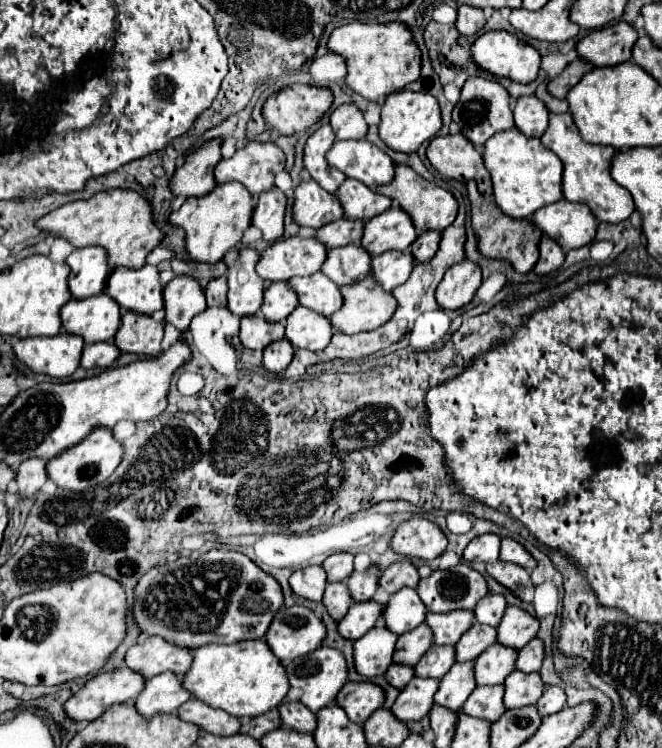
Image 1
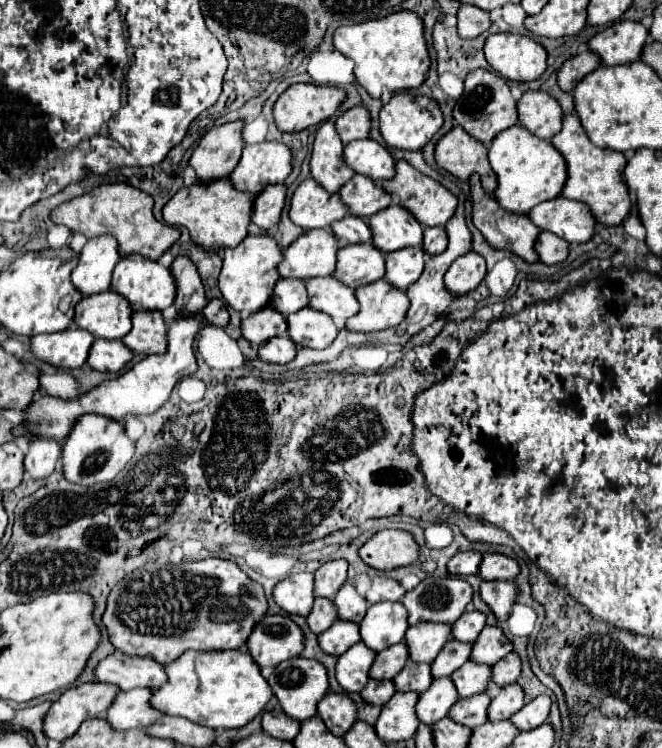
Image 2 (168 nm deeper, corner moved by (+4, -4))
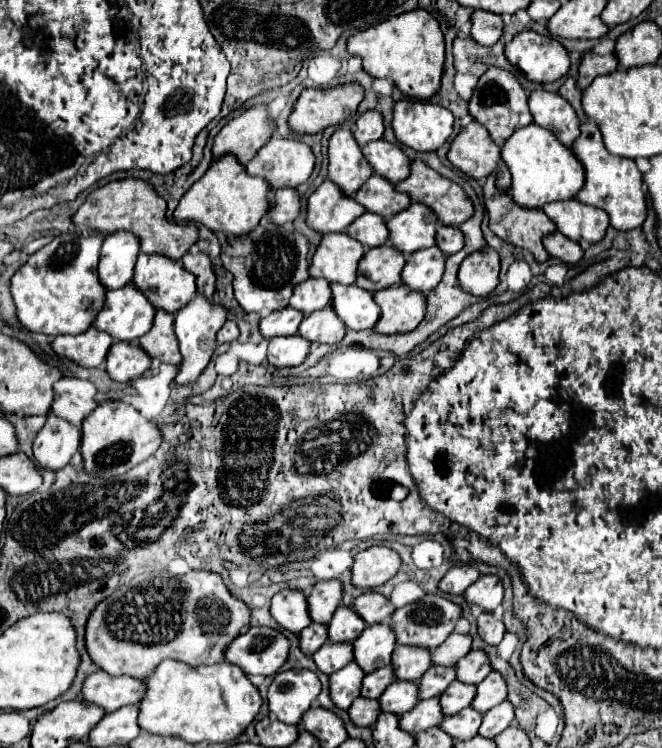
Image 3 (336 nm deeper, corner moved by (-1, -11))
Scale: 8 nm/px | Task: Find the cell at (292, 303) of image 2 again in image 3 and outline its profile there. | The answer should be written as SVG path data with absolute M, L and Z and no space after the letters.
M308 278L294 288L290 304L296 310L312 314L314 310L322 310L332 300L330 282L324 278Z

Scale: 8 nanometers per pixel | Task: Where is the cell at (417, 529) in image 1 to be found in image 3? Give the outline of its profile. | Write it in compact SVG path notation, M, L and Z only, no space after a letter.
M372 546L354 556L352 584L362 590L376 588L390 580L400 568L400 556L386 546Z

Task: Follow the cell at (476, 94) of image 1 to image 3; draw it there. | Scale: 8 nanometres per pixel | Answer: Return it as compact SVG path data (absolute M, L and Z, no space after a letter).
M488 68L476 88L474 88L474 94L470 98L470 114L476 122L484 124L492 136L492 140L502 146L506 142L506 138L512 136L514 130L518 128L524 128L532 122L532 114L530 114L530 108L528 108L528 96L524 92L524 88L520 86L520 82L514 78L514 74L510 70L504 70L504 68Z

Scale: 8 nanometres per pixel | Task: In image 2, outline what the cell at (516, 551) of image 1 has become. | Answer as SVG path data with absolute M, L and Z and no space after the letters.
M485 553L483 561L479 565L479 575L485 581L515 579L519 575L519 563L507 555L501 555L501 553Z

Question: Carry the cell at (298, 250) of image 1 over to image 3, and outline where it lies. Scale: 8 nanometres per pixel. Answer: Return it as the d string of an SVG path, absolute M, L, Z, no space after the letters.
M324 234L314 252L310 276L326 278L338 284L354 284L358 262L366 248L348 234Z

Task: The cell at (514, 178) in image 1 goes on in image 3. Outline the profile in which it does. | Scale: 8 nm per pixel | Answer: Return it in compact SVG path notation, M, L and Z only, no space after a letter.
M528 124L516 130L502 146L502 158L512 172L512 188L510 196L524 208L542 208L544 204L554 200L574 198L578 190L584 186L584 166L576 158L576 154L566 148L554 132L538 124Z

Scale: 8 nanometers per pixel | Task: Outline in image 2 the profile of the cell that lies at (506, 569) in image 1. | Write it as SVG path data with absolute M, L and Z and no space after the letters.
M483 581L481 583L481 599L491 607L499 623L509 619L511 607L517 603L519 593L521 591L515 581Z

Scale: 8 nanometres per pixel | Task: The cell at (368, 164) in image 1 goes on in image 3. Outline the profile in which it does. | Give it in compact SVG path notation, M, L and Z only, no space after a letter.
M382 138L376 142L368 142L362 148L362 154L366 156L366 160L374 168L374 172L384 176L392 184L404 180L410 174L408 156L400 150L400 146L396 146L392 142L386 142Z

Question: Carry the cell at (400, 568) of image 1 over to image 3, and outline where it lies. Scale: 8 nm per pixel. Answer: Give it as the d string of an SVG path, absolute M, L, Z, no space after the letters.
M368 590L352 602L352 610L370 626L370 624L388 624L394 606L382 594Z

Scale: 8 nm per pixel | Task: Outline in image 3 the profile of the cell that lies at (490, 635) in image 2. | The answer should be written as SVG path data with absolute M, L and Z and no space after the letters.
M482 650L468 652L468 656L464 656L456 664L456 680L464 682L464 684L474 684L476 686L490 672L492 672L492 668L488 668L488 658L486 658L486 654Z

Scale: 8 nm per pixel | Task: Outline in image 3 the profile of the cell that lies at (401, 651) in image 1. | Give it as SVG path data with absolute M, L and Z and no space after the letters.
M386 666L386 668L380 668L380 670L372 672L372 674L366 674L364 680L362 680L360 696L364 696L364 698L378 698L392 680L394 680L392 666Z

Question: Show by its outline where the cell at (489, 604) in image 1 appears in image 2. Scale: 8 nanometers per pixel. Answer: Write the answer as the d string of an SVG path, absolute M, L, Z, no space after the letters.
M481 611L465 613L463 617L459 617L459 621L455 621L451 635L457 641L469 641L469 643L473 643L479 637L481 629L485 627L485 621L487 621L487 615L481 613Z

